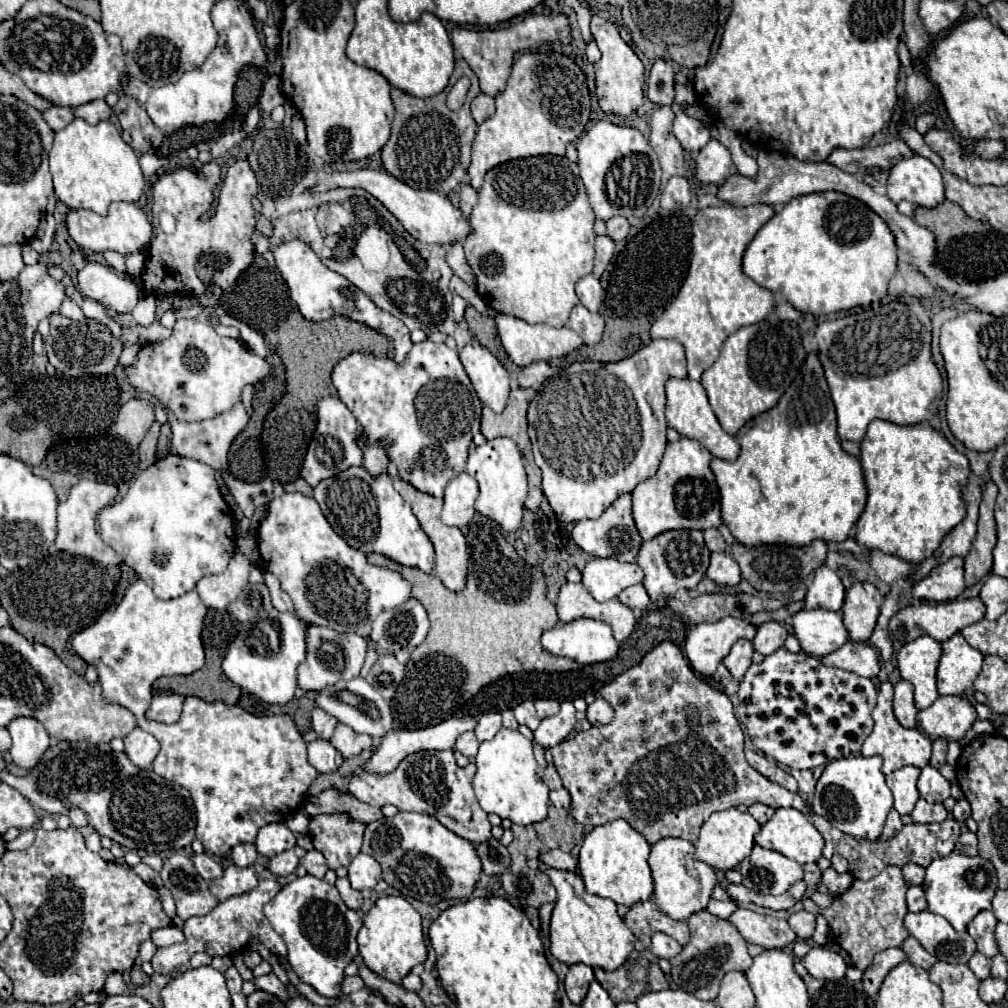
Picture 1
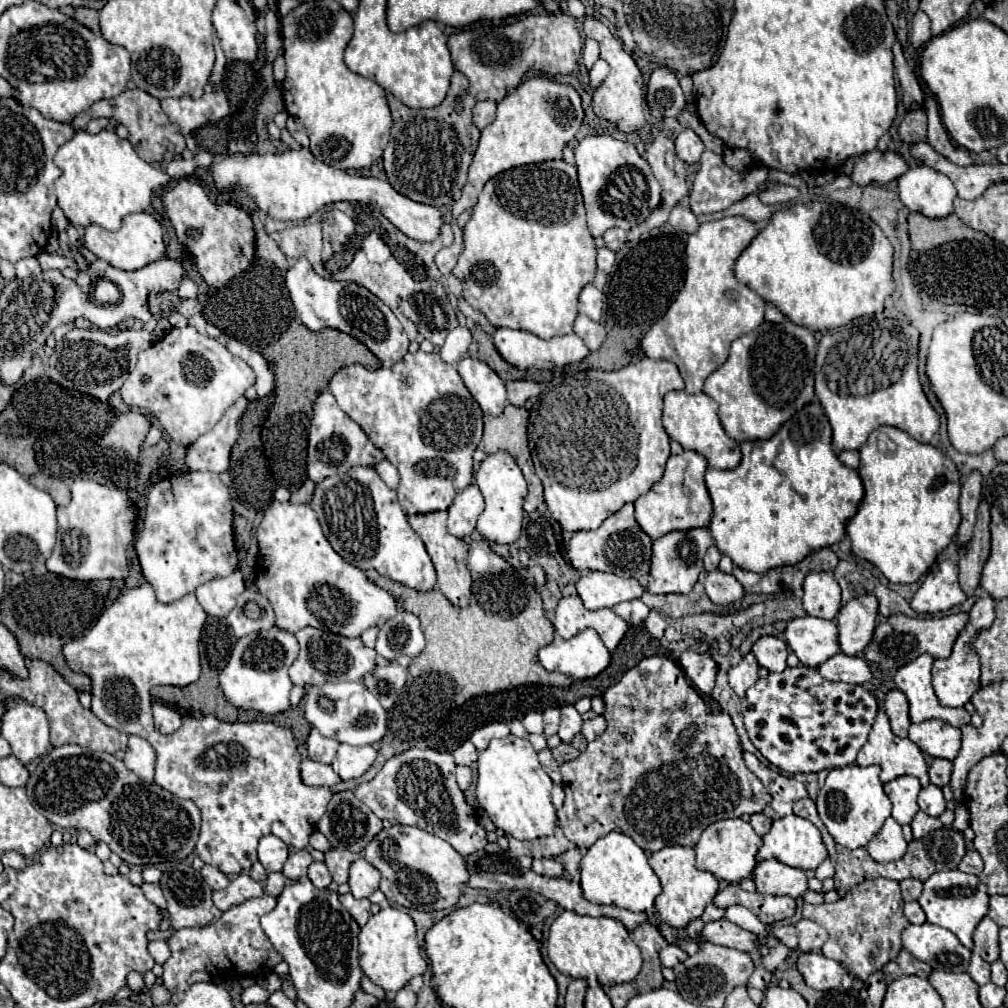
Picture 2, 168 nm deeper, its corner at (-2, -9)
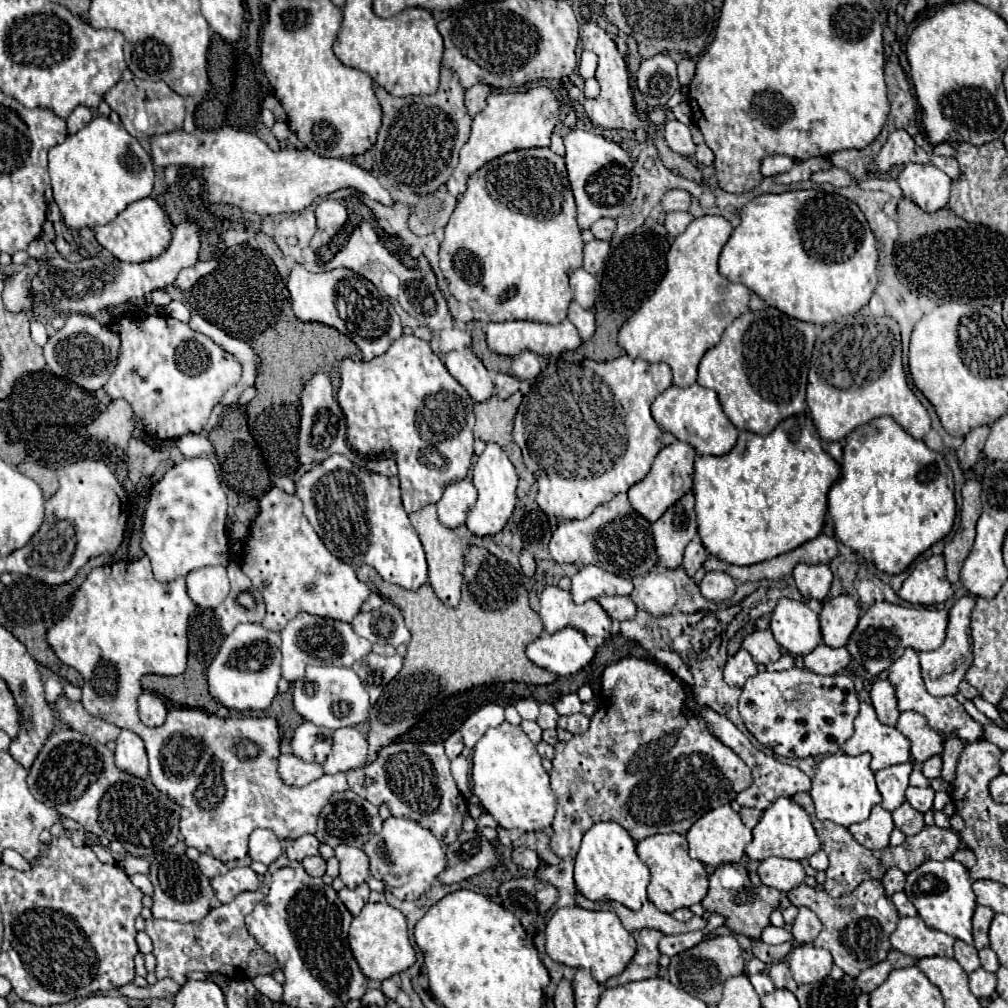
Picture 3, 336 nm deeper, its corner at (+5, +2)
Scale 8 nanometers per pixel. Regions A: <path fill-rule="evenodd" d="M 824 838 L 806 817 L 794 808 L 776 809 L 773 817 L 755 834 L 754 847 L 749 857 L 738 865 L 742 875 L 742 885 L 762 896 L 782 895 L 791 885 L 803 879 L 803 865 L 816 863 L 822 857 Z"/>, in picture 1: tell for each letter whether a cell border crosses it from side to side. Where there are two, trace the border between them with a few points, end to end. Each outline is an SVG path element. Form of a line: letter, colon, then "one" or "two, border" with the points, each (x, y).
A: two, border (754, 844), (776, 850), (789, 858), (793, 858), (802, 865)

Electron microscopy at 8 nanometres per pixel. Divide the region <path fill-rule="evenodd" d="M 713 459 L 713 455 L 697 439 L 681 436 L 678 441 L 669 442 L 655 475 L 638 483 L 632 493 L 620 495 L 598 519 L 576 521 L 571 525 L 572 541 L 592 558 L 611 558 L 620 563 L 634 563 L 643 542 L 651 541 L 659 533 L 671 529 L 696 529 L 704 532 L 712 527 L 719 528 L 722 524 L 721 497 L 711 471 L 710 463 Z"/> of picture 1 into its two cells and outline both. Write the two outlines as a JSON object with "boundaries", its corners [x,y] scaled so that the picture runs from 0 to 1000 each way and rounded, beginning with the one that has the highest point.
{"boundaries":[[[[676,433],[673,438],[662,440],[650,471],[641,477],[637,477],[637,479],[633,479],[630,486],[625,489],[627,491],[627,510],[630,522],[632,522],[638,538],[646,537],[654,529],[666,525],[690,525],[698,528],[700,525],[715,522],[715,493],[704,462],[707,455],[707,451],[691,436]]],[[[615,491],[593,515],[571,517],[566,521],[567,537],[587,554],[612,555],[615,559],[629,559],[638,541],[638,534],[630,522],[627,510],[627,491]]]]}

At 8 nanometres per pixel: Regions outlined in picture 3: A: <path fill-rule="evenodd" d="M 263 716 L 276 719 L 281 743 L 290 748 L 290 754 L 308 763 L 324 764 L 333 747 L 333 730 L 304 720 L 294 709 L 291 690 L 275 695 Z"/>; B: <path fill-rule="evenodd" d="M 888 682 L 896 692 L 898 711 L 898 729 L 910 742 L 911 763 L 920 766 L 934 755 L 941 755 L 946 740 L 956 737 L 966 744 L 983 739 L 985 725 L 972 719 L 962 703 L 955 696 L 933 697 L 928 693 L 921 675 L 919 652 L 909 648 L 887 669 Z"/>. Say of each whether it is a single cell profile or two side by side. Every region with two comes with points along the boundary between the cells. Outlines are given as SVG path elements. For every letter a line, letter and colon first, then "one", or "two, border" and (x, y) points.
A: two, border (304, 721), (293, 731), (288, 744)
B: two, border (901, 712), (918, 712), (924, 721), (941, 735), (944, 742)

